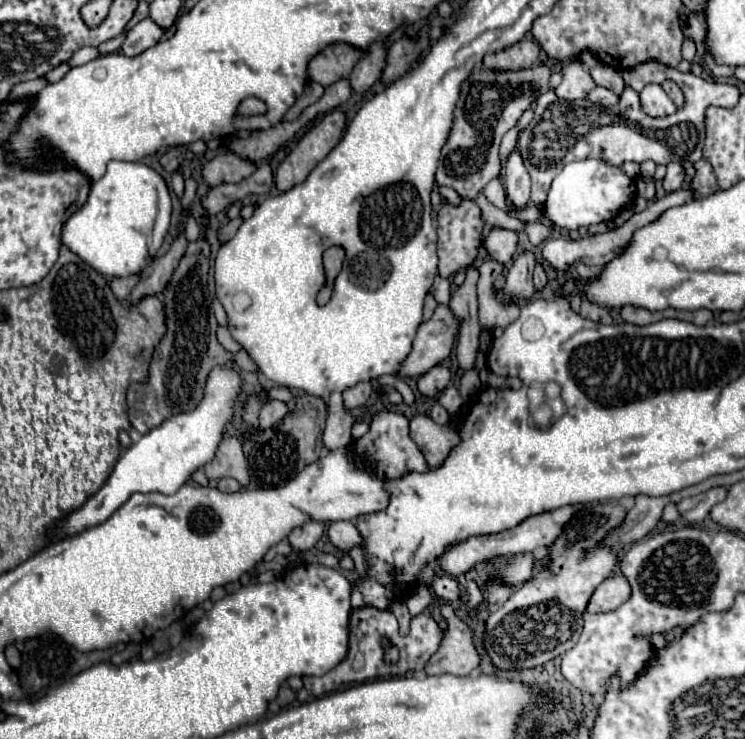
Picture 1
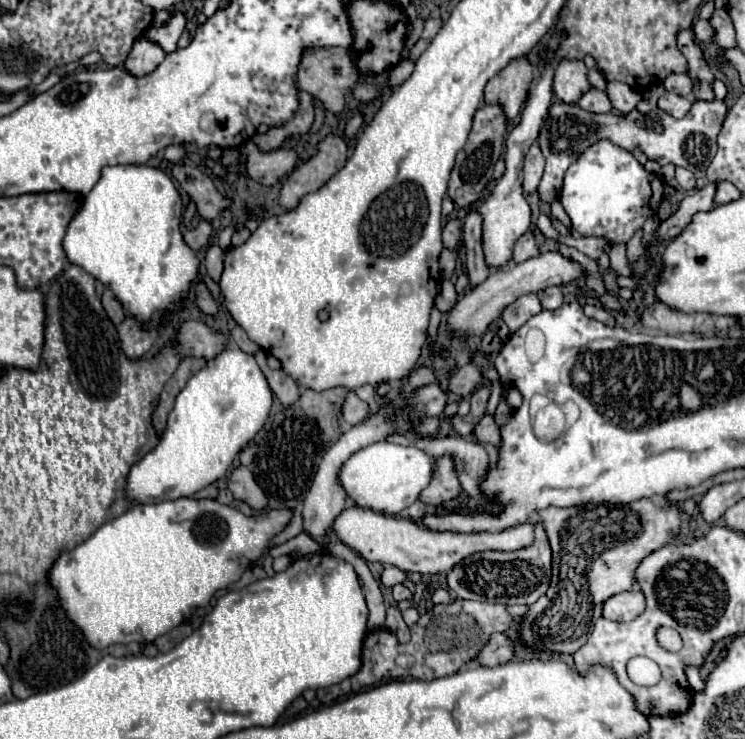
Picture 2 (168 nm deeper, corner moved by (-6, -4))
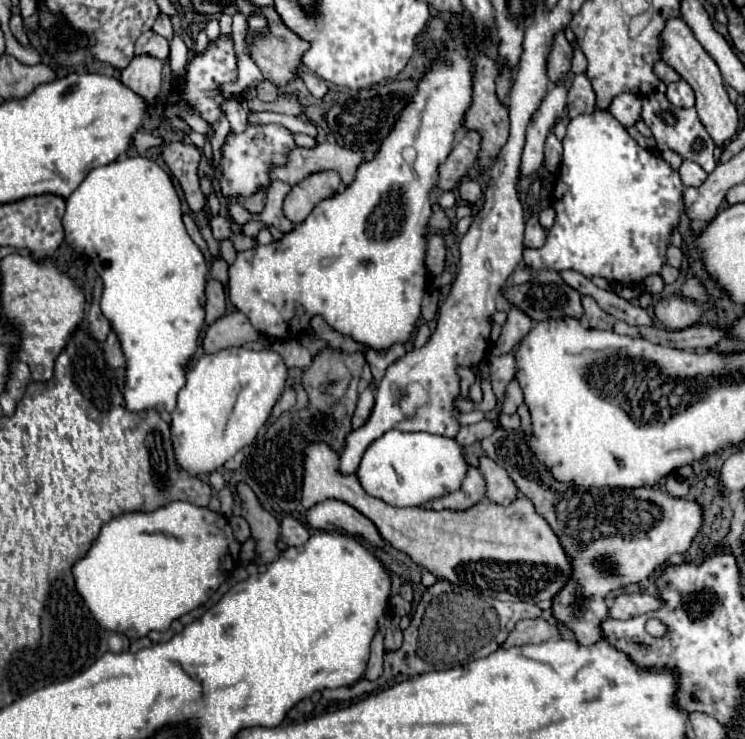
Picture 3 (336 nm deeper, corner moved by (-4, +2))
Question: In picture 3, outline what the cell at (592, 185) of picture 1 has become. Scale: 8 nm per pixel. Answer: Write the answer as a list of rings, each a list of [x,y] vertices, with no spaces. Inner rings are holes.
[[[595,110],[593,114],[589,116],[577,116],[569,122],[567,126],[567,136],[563,138],[563,162],[561,162],[561,176],[559,176],[559,182],[555,184],[553,188],[553,208],[557,212],[557,218],[555,218],[555,224],[553,228],[549,230],[549,236],[547,236],[547,242],[543,248],[539,250],[525,250],[523,252],[523,260],[527,266],[535,268],[537,272],[539,270],[555,270],[555,272],[563,272],[563,270],[575,270],[575,272],[581,272],[583,276],[591,278],[591,276],[603,276],[607,280],[613,280],[613,282],[639,282],[641,278],[645,278],[647,274],[659,274],[663,262],[665,262],[665,250],[667,250],[667,244],[669,244],[669,232],[673,226],[679,224],[679,214],[683,210],[683,184],[681,184],[681,178],[677,176],[675,170],[669,168],[669,164],[665,164],[661,160],[659,154],[655,152],[649,152],[647,148],[641,148],[627,132],[625,128],[611,116],[611,112],[607,110]]]

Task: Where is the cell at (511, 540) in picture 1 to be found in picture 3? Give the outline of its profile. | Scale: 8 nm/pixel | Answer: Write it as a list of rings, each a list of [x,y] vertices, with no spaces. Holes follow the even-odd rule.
[[[325,500],[321,504],[315,504],[307,512],[307,520],[313,528],[343,532],[347,536],[359,536],[377,548],[387,544],[369,518],[365,518],[359,510],[341,500]]]

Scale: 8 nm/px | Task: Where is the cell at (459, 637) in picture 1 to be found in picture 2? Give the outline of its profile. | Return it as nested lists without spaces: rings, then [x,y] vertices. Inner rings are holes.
[[[497,632],[491,636],[489,644],[485,644],[485,648],[479,652],[479,662],[483,666],[497,666],[497,664],[503,664],[503,662],[509,662],[515,658],[515,646],[513,646],[513,640],[503,634],[503,632]]]

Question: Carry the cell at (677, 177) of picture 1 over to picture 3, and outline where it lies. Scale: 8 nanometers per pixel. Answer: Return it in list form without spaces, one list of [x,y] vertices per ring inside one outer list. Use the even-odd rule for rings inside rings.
[[[685,160],[679,168],[679,176],[681,176],[681,182],[685,186],[701,186],[707,178],[707,172],[699,164],[693,164],[693,162]]]

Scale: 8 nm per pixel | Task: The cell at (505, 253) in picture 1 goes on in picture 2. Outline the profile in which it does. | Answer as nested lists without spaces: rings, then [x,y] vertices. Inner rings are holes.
[[[525,232],[517,244],[515,244],[515,250],[513,250],[513,262],[525,262],[529,258],[535,258],[541,254],[541,246],[537,244],[533,232]]]

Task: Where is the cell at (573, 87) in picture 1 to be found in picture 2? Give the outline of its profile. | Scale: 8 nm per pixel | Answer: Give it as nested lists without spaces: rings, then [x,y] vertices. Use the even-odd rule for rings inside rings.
[[[559,60],[553,78],[553,92],[561,102],[575,104],[589,88],[591,84],[583,60]]]

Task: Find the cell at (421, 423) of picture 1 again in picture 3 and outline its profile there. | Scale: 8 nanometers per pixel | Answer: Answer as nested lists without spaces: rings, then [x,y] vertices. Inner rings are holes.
[[[481,456],[479,458],[479,472],[485,478],[485,498],[495,502],[495,504],[511,504],[511,500],[515,500],[517,496],[517,486],[513,484],[513,480],[509,480],[507,472],[493,462],[489,456]]]

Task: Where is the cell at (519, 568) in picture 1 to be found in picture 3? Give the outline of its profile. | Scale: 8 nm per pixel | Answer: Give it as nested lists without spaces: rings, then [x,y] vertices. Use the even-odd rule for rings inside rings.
[[[313,444],[313,448],[305,452],[303,508],[309,510],[329,498],[351,504],[377,526],[393,548],[407,552],[415,564],[437,578],[481,596],[515,602],[551,600],[569,578],[569,560],[555,532],[523,494],[517,494],[509,506],[483,500],[465,510],[425,510],[421,506],[395,508],[365,494],[355,474],[345,476],[339,472],[337,460],[337,452],[325,448],[325,444]]]

